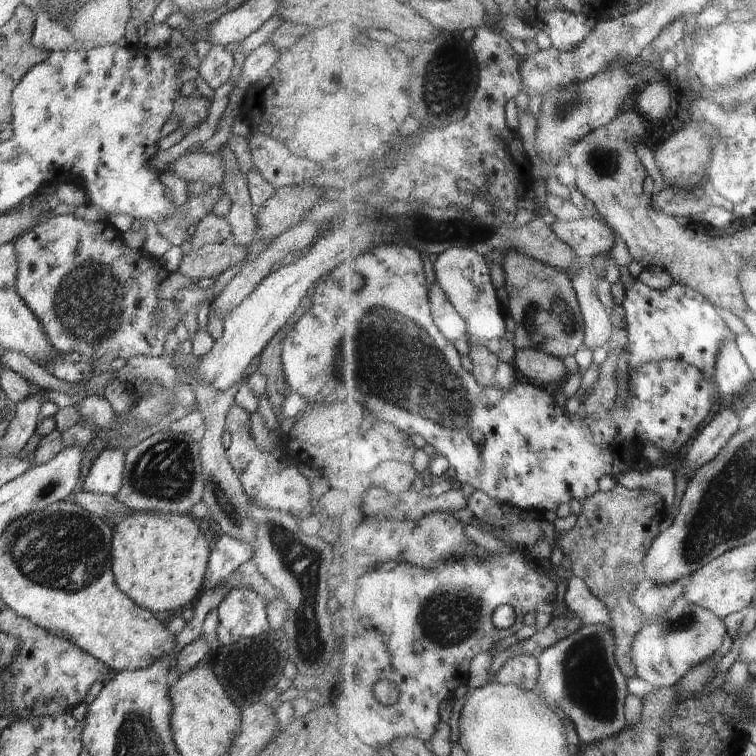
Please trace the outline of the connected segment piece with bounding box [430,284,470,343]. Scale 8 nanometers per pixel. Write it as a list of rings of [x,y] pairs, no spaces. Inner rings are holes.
[[[434,284],[430,296],[433,315],[434,318],[438,318],[438,326],[442,326],[442,332],[454,343],[460,338],[470,338],[466,320],[448,298],[443,286]]]

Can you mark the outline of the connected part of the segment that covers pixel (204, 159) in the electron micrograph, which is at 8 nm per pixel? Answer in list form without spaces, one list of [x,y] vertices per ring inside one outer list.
[[[185,153],[170,164],[169,168],[185,181],[220,186],[224,178],[223,160],[218,153]]]

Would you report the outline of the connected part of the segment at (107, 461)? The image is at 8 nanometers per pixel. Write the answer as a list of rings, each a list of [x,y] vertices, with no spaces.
[[[104,449],[92,462],[88,462],[82,479],[83,490],[90,493],[112,495],[120,490],[125,467],[125,454],[121,449]]]

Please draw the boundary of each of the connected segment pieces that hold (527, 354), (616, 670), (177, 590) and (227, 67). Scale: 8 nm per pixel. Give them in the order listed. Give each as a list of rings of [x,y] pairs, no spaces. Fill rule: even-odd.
[[[514,347],[514,363],[522,375],[527,376],[534,384],[544,387],[550,384],[563,384],[570,377],[564,359],[550,355],[536,347]]]
[[[584,624],[576,634],[547,648],[539,659],[541,675],[536,691],[543,695],[553,708],[570,715],[579,728],[584,743],[605,741],[620,734],[628,726],[626,709],[631,694],[630,679],[621,669],[617,659],[617,640],[607,626]]]
[[[132,513],[113,528],[112,574],[117,587],[153,613],[192,606],[203,591],[210,543],[192,514]]]
[[[212,44],[208,55],[201,60],[198,67],[199,76],[212,89],[220,88],[224,82],[228,82],[230,72],[234,68],[234,57],[224,49],[222,45]]]

